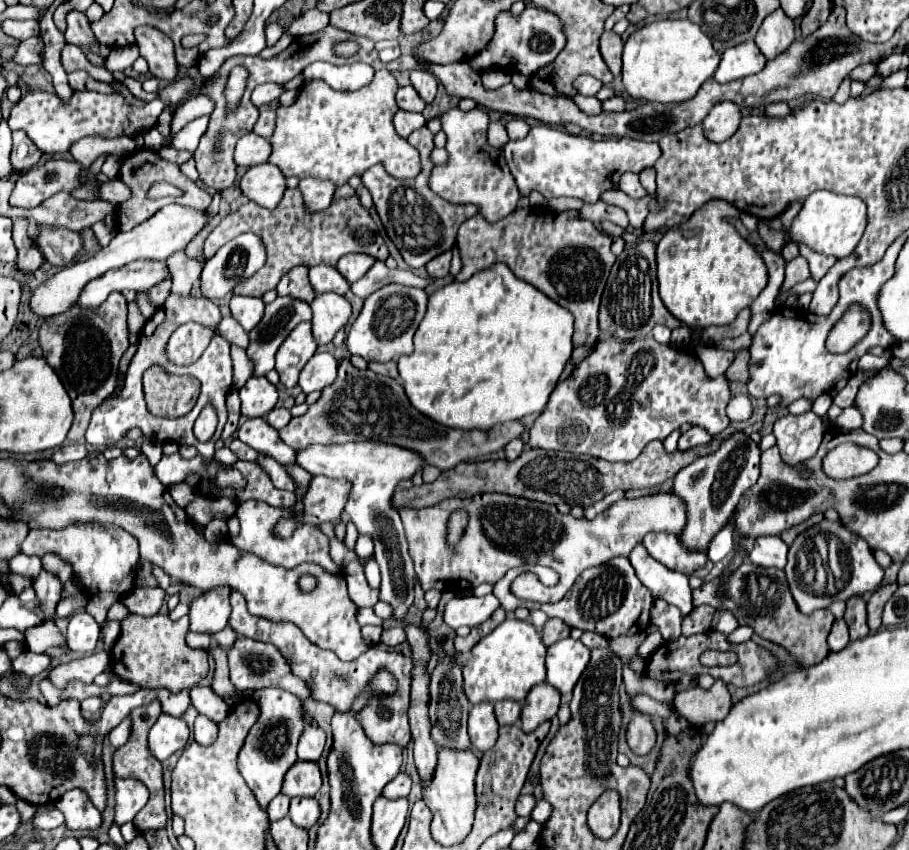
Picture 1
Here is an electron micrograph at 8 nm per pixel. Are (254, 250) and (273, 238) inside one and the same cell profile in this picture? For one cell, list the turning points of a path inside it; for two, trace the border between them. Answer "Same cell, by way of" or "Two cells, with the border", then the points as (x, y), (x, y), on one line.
Two cells, with the border (233, 291), (242, 279), (253, 277), (267, 263), (267, 251), (263, 239), (260, 239), (259, 235), (250, 232), (238, 235)

